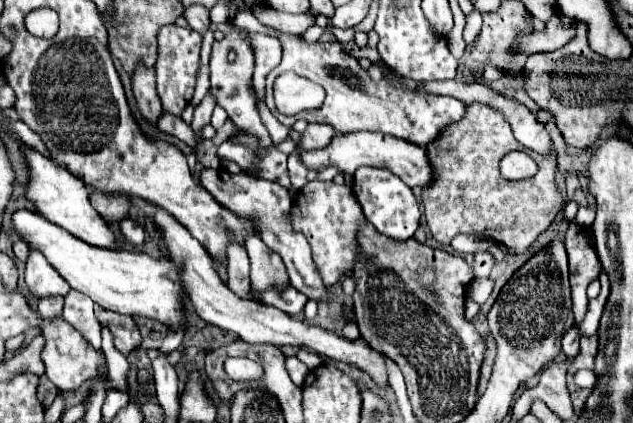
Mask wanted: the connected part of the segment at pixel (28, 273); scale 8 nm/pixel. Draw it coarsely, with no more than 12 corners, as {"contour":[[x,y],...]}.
{"contour":[[31,250],[25,282],[39,298],[67,294],[69,286],[51,264]]}

